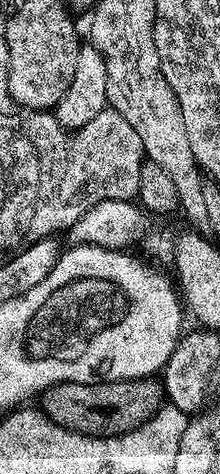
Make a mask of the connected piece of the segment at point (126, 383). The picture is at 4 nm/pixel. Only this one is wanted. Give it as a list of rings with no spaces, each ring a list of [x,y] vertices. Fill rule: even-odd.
[[[147,376],[90,384],[60,382],[44,391],[38,406],[51,422],[67,426],[78,434],[87,434],[89,438],[114,438],[117,434],[128,434],[145,426],[151,418],[156,417],[165,402],[163,381],[156,376]]]

